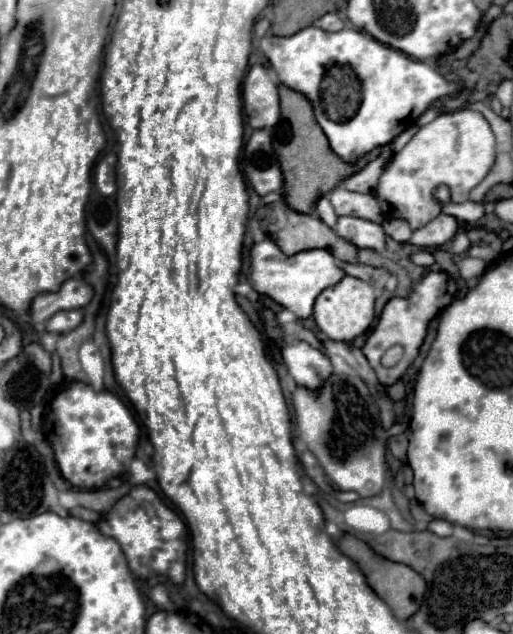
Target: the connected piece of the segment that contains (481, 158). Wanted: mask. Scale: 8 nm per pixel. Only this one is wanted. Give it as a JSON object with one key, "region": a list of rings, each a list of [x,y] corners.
{"region":[[[465,108],[453,114],[441,114],[433,122],[419,126],[405,148],[393,154],[379,178],[375,196],[385,218],[405,220],[417,230],[441,214],[441,204],[435,200],[435,190],[439,186],[451,190],[453,204],[465,202],[493,164],[495,136],[481,112]]]}

